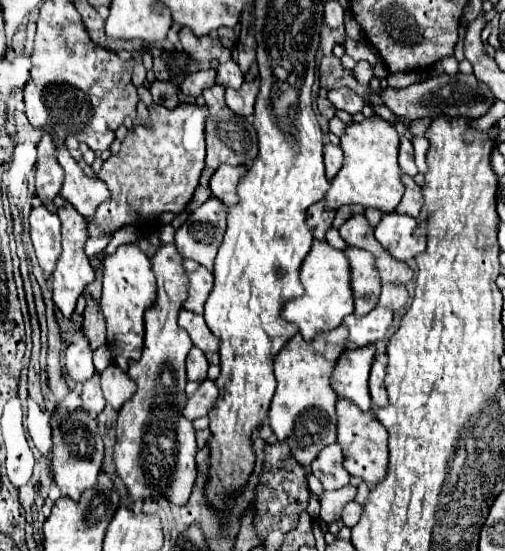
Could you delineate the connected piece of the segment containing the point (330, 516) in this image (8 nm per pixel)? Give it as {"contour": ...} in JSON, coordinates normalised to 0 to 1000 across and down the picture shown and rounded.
{"contour":[[[689,878],[671,893],[644,893],[636,904],[636,944],[644,944],[648,951],[659,951],[675,940],[675,926],[687,911],[695,911],[707,897],[707,886]]]}

